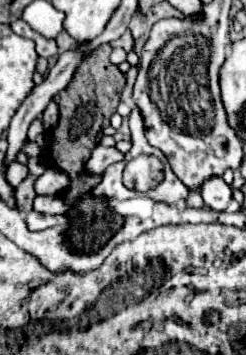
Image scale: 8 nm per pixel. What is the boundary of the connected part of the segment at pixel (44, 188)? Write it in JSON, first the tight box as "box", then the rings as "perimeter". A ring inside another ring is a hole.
{"box":[35,167,71,196],"perimeter":[[[48,167],[44,172],[44,176],[40,176],[38,180],[41,182],[35,184],[35,190],[37,194],[45,194],[45,196],[53,196],[53,194],[61,194],[69,188],[71,184],[71,178],[67,172],[61,172],[56,167]]]}

